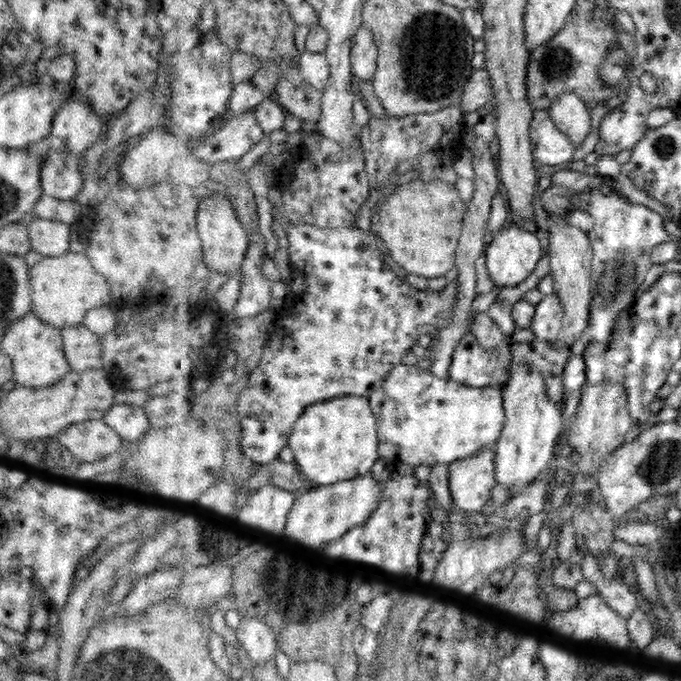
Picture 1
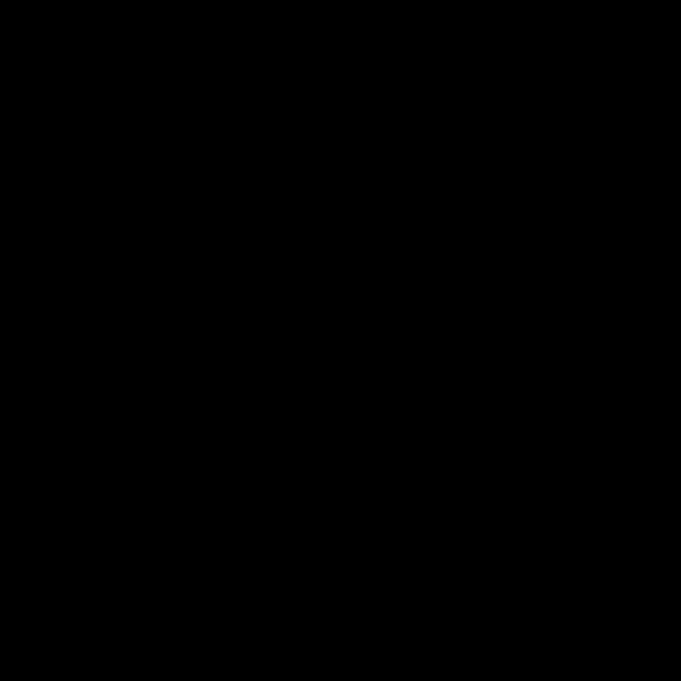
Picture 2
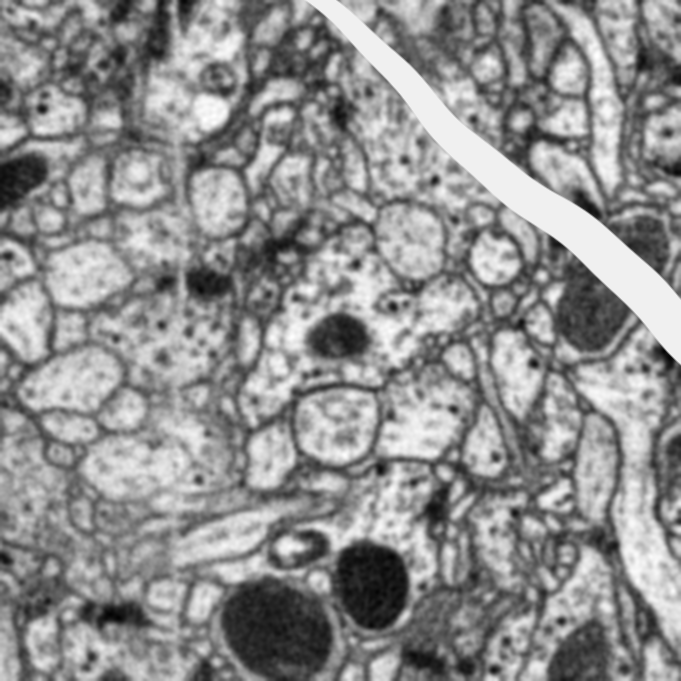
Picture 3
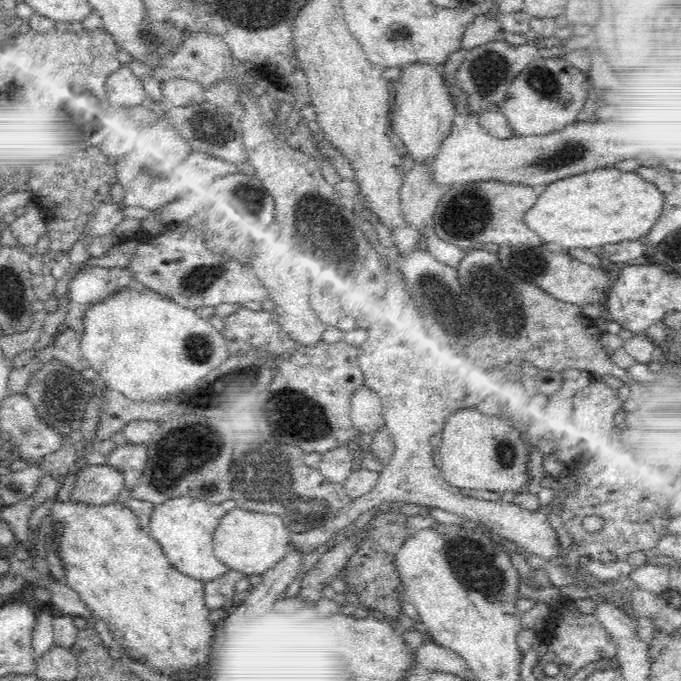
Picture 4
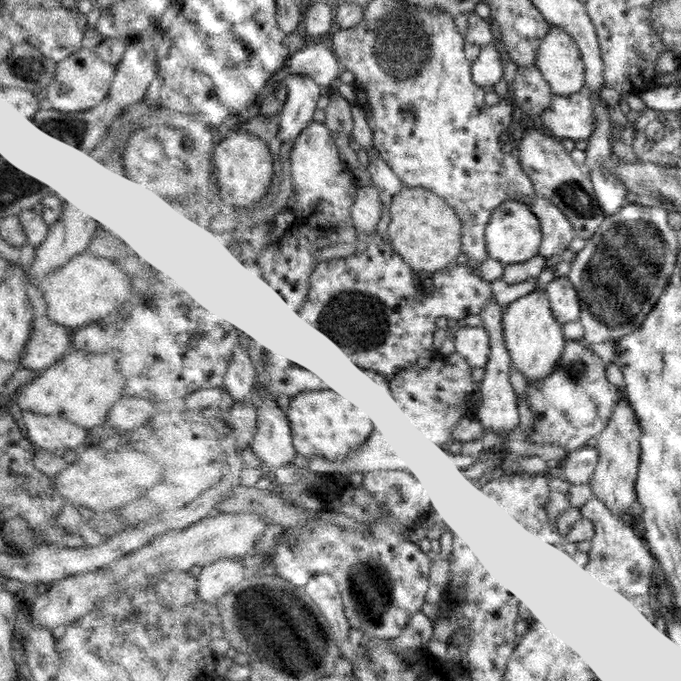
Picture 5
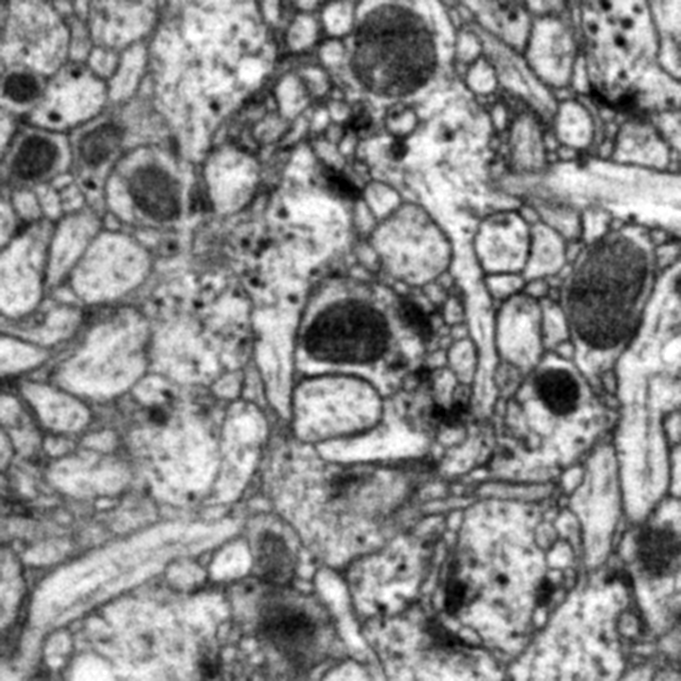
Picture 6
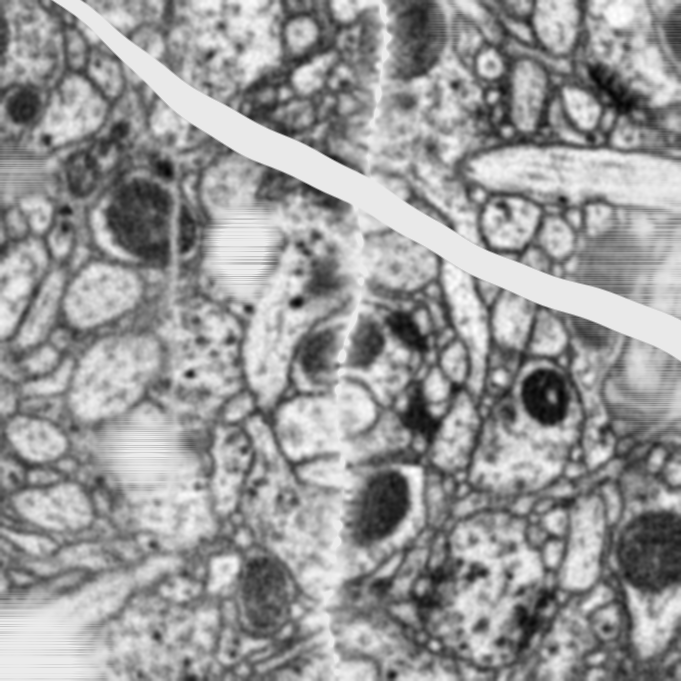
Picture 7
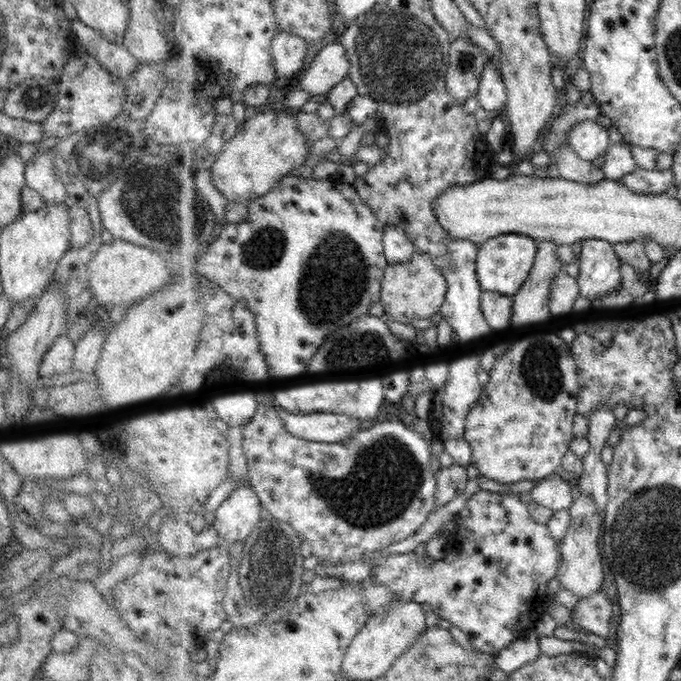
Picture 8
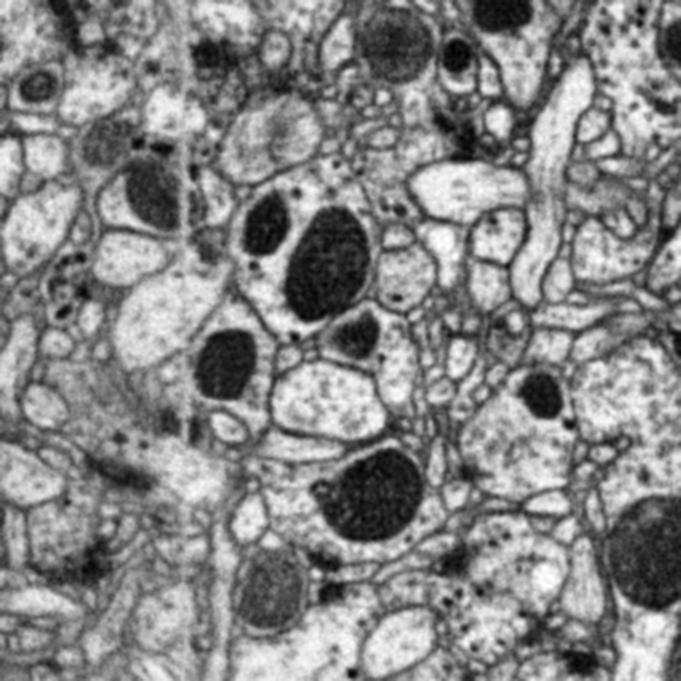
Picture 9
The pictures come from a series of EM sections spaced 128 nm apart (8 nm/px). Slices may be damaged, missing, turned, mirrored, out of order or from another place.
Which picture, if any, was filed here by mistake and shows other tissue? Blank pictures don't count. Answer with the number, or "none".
4

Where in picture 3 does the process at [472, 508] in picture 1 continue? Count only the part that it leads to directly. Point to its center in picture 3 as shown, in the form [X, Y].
[485, 452]

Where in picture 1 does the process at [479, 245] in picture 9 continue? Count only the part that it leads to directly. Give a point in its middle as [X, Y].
[513, 253]

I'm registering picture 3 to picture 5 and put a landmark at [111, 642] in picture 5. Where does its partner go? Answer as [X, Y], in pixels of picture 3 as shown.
[114, 638]

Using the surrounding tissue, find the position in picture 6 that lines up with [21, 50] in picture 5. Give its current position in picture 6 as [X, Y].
[9, 64]

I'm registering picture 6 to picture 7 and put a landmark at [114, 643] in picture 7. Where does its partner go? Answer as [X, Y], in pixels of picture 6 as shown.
[123, 618]

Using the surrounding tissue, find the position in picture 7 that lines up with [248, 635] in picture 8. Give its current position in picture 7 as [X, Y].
[240, 672]

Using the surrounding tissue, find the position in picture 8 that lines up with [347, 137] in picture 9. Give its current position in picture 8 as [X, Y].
[349, 150]

